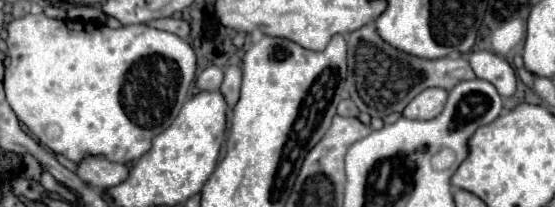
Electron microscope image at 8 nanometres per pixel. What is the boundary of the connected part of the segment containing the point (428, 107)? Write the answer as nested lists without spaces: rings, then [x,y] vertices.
[[[429,87],[421,91],[403,111],[407,119],[433,119],[437,117],[447,101],[447,91],[439,87]]]

